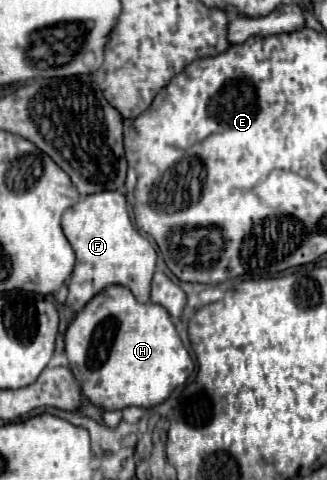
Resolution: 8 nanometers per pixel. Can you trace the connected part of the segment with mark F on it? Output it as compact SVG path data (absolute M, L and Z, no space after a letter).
M106 190L86 196L62 214L62 230L76 254L76 264L68 286L70 294L66 300L66 306L72 308L72 312L80 310L88 300L92 300L110 284L126 286L132 290L138 302L148 302L150 282L156 266L156 250L132 226L126 198L120 192Z

